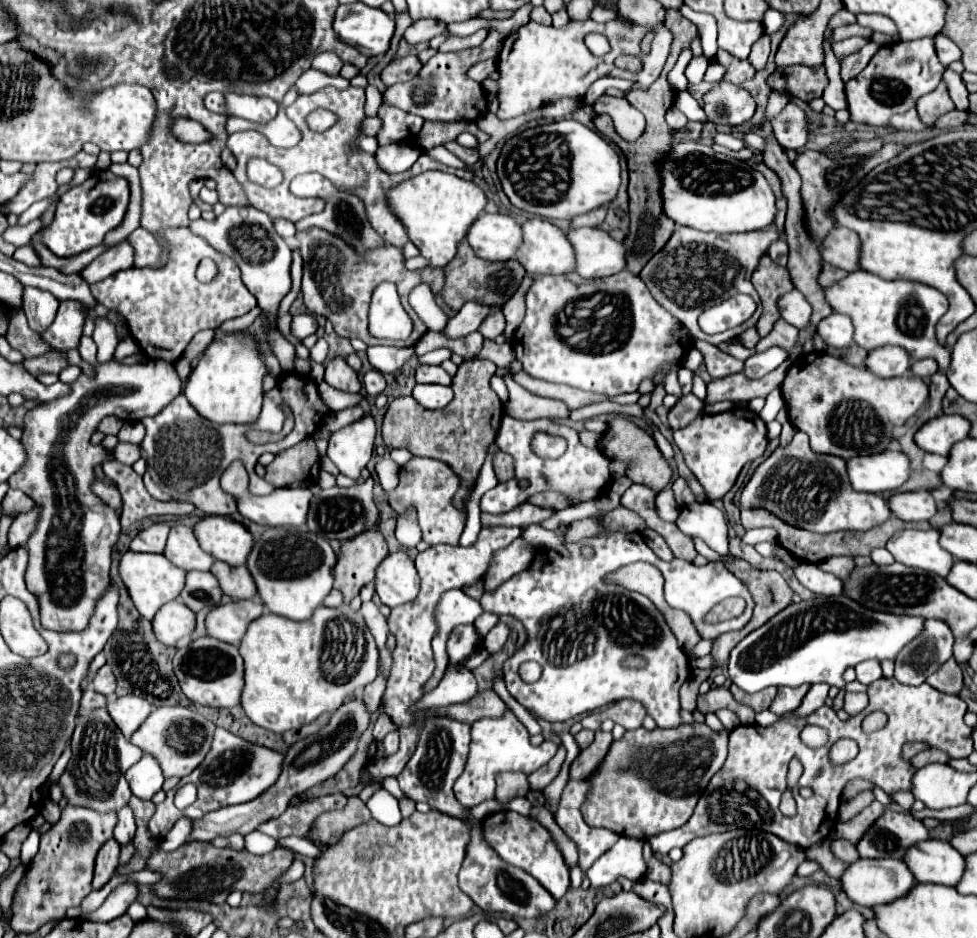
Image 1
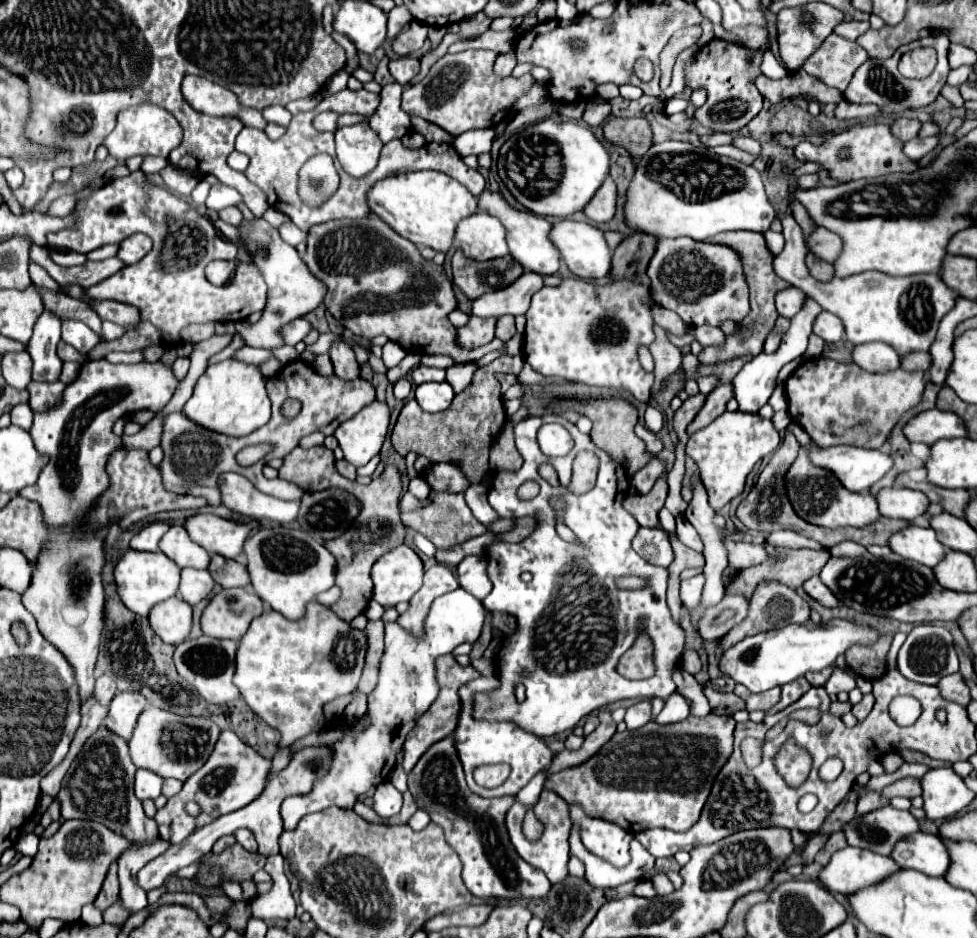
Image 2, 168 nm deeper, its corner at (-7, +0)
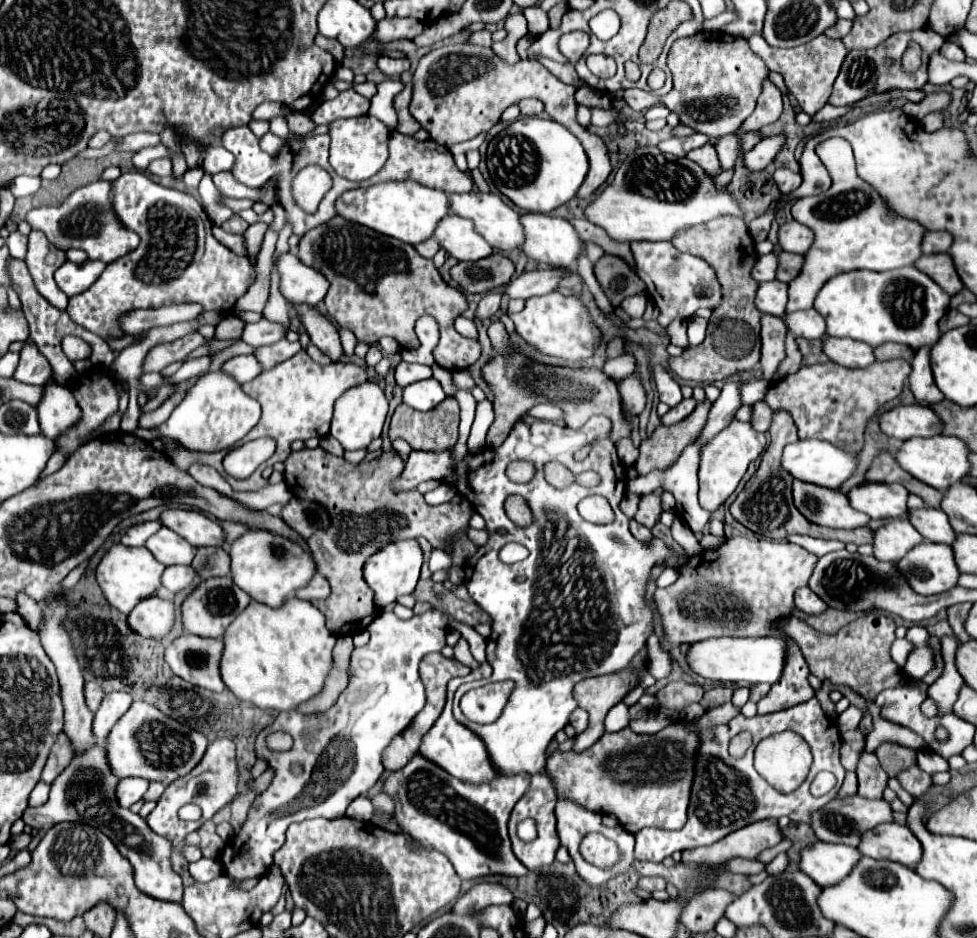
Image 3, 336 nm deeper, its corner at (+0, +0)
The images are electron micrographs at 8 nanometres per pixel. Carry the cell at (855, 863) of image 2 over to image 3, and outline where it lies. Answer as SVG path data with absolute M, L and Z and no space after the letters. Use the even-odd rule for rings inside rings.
M817 842L801 852L801 872L805 872L821 888L841 882L861 860L861 852L851 846Z

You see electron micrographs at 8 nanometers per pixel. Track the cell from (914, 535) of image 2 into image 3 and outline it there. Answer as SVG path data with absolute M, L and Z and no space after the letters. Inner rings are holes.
M895 518L875 532L875 540L873 540L875 558L899 562L901 558L905 558L909 550L913 550L913 546L919 546L921 542L925 540L909 520Z

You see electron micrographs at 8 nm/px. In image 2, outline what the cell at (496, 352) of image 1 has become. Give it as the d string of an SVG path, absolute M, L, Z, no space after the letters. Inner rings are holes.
M374 214L358 220L342 218L312 226L304 262L328 286L324 298L328 312L354 336L374 338L384 334L408 354L446 354L456 364L478 362L484 354L504 346L500 338L472 350L458 344L456 328L448 320L448 314L456 310L456 296L444 268L432 260L424 260L416 244L396 234Z

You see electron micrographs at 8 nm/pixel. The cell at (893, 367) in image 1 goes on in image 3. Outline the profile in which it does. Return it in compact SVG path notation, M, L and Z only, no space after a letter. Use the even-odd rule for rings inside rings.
M827 336L823 344L823 352L835 362L845 368L865 368L875 362L873 348L865 342L849 340L849 338L833 338Z

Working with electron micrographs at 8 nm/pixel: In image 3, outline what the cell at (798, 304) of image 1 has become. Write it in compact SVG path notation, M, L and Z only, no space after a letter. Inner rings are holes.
M779 280L771 282L761 282L755 298L755 306L763 314L771 316L783 316L785 314L785 304L787 304L787 284Z

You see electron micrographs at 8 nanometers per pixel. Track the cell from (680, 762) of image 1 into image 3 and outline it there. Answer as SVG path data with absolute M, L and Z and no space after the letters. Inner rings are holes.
M727 702L695 720L675 722L657 734L635 734L631 728L607 732L583 752L553 752L547 758L547 776L561 798L585 810L613 814L631 834L637 834L645 826L679 830L687 822L701 730L721 726L735 714L739 710Z

